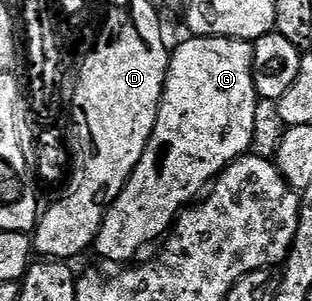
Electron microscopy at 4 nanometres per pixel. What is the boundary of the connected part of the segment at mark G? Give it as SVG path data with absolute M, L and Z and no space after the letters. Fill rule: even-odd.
M192 36L187 39L171 49L168 76L164 79L164 93L150 142L122 194L118 194L116 201L106 209L100 233L96 236L94 252L104 260L120 264L116 266L135 261L135 256L147 244L167 237L185 207L191 205L239 156L249 155L251 148L248 147L256 136L258 97L252 73L253 45L247 40L232 40L229 36Z

